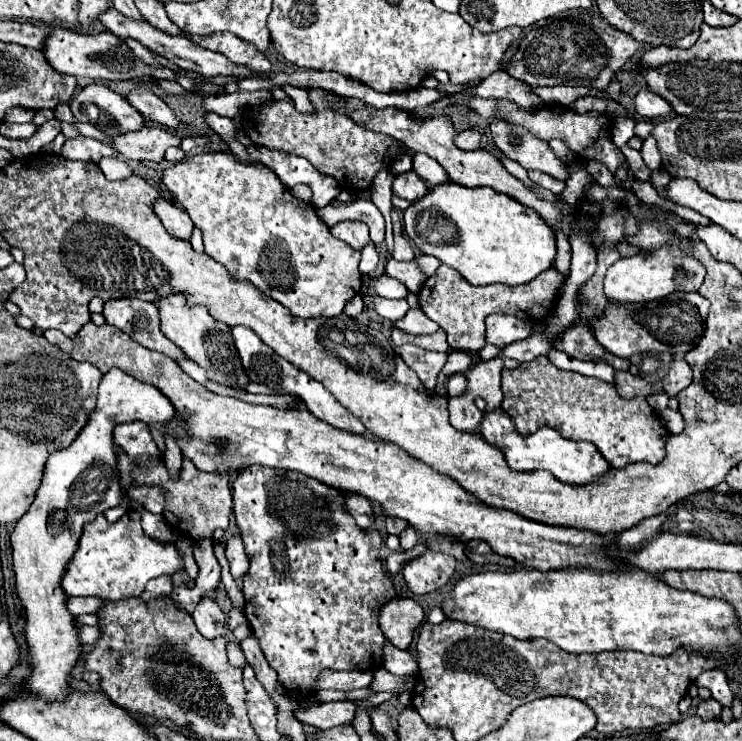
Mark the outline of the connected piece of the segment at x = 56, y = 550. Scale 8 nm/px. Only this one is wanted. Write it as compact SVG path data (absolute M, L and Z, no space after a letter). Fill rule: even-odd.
M111 369L99 383L95 413L79 437L61 451L55 451L47 465L41 487L31 509L17 521L11 533L11 555L15 571L15 591L25 609L25 639L31 675L19 689L39 695L45 701L61 701L69 695L69 675L75 667L83 643L75 617L67 611L67 593L61 587L63 571L77 551L83 525L99 513L121 503L121 487L115 477L113 427L127 421L165 425L175 417L171 401L153 385L145 385L121 369Z

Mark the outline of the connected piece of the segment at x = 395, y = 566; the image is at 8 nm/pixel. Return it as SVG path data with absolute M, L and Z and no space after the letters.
M421 541L415 549L407 549L407 551L401 551L401 553L391 553L391 555L387 557L387 561L385 561L385 567L387 567L389 575L395 575L397 571L401 571L405 563L409 563L411 559L423 555L423 551L425 551L425 543Z

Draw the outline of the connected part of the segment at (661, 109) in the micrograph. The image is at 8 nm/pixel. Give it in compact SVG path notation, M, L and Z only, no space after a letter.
M639 91L637 97L635 97L635 111L641 117L655 119L655 117L669 115L671 107L669 107L669 103L661 95L655 95L653 91Z

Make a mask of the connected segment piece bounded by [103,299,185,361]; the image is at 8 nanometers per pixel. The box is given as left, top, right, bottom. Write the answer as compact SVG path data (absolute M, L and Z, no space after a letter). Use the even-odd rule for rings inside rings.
M117 299L107 301L103 309L103 317L109 325L115 325L117 329L125 331L135 343L159 351L173 361L185 359L183 351L175 347L161 331L159 331L159 319L157 319L157 307L155 303L139 301L139 299Z

